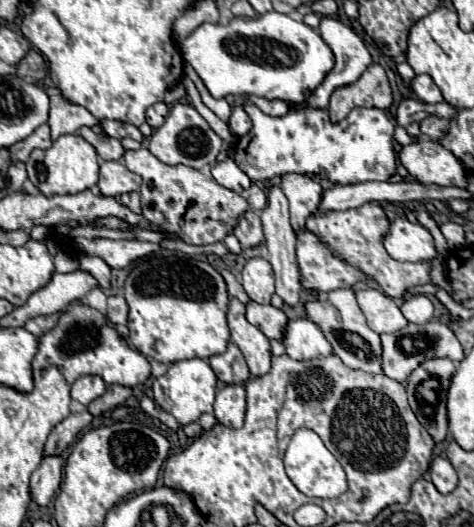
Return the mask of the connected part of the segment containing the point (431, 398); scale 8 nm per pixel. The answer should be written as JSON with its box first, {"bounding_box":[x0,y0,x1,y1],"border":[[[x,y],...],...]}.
{"bounding_box":[407,359,457,443],"border":[[[431,359],[425,361],[419,369],[415,369],[407,381],[407,395],[409,395],[409,407],[413,409],[419,423],[427,429],[427,433],[433,437],[435,443],[445,441],[449,429],[447,429],[447,385],[451,383],[451,377],[455,375],[457,365],[449,359]]]}

